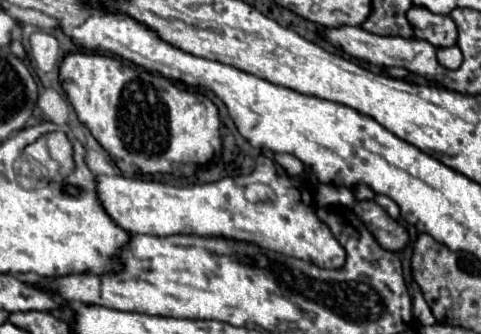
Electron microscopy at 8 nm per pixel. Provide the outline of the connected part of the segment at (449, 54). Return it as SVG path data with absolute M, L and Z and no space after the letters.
M456 45L448 49L438 49L438 61L446 69L458 69L462 65L462 51Z

